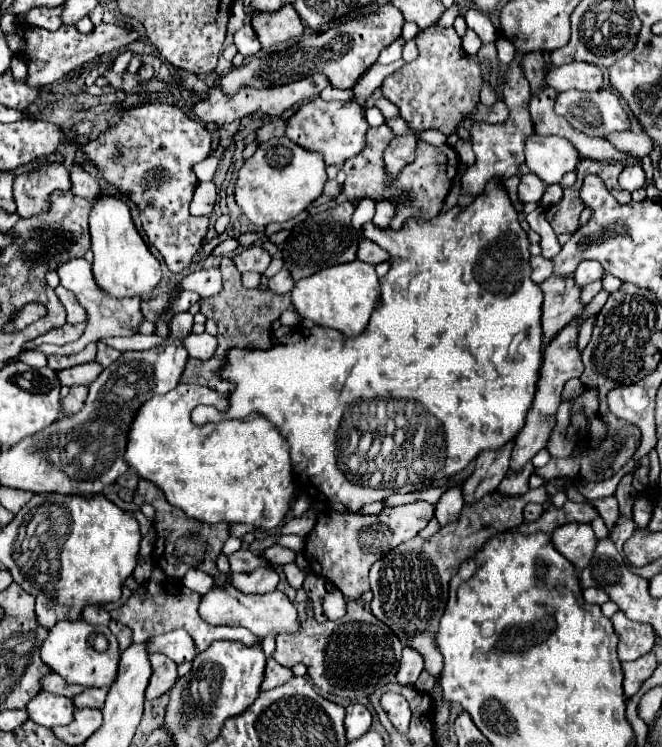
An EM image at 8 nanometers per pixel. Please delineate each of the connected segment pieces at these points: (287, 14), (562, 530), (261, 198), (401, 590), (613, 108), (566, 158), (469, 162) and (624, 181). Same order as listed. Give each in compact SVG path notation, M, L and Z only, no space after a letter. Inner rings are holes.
M283 5L281 9L269 13L251 13L251 25L261 41L263 49L269 49L277 43L283 43L291 37L303 33L303 23L295 13L293 5Z
M567 523L561 525L559 529L555 529L555 533L551 535L555 547L559 549L559 553L563 553L577 571L585 569L593 557L597 539L595 533L591 529L591 525L587 523Z
M275 137L263 143L255 155L245 161L237 177L235 201L255 225L267 225L271 221L283 223L297 217L321 195L327 181L323 157L319 157L319 153L307 153L307 149L299 149L299 145L287 137Z
M499 491L489 493L473 505L465 505L459 513L459 519L441 527L433 537L421 539L417 535L373 563L369 573L373 615L379 617L379 621L383 621L405 647L415 649L423 657L425 671L431 675L439 677L441 669L441 657L433 645L433 639L439 629L439 619L445 611L449 579L457 573L459 563L469 559L483 541L501 531L519 527L523 523L523 507L523 497L509 497Z
M565 91L555 99L555 113L563 115L577 131L589 137L605 137L613 131L627 131L629 119L611 91Z
M531 135L525 141L525 159L531 173L551 185L559 183L567 171L577 167L579 153L563 137Z
M459 139L459 141L455 144L454 149L457 152L459 159L462 160L460 163L467 166L472 166L475 163L475 154L470 141L463 141Z
M631 165L631 167L623 169L623 173L619 175L619 185L627 191L641 189L645 185L645 173L643 173L641 165Z

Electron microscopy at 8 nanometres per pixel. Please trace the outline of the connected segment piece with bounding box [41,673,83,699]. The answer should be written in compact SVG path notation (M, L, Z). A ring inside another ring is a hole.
M49 673L41 679L41 689L49 691L49 693L55 693L55 695L63 695L63 697L69 697L73 699L79 691L83 691L81 685L69 685L65 683L57 673Z

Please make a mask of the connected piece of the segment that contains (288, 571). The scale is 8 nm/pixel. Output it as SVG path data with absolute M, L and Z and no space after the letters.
M285 565L285 567L283 567L283 573L287 575L287 581L289 581L289 585L291 585L293 589L301 589L307 571L301 571L297 565Z

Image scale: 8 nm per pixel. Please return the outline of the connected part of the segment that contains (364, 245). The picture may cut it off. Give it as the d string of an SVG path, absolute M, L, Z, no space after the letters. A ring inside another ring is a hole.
M361 239L361 241L359 241L357 259L361 259L361 261L367 261L367 263L373 263L373 265L377 265L377 263L389 261L389 259L391 259L391 255L389 255L385 249L381 249L379 245L375 245L373 241L369 241L369 239Z

